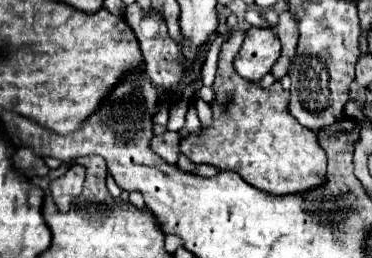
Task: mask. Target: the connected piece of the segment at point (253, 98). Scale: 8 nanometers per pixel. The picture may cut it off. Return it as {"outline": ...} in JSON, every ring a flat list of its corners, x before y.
{"outline":[[235,30,231,40,221,46,215,100,209,104,213,122,181,140,181,152,195,164,211,164,219,170,233,170,251,186,269,194,303,192,325,180,327,156,317,142,317,134,303,128,287,108,289,92,279,82,269,90,243,80,231,64,231,56,241,48,245,30]]}

